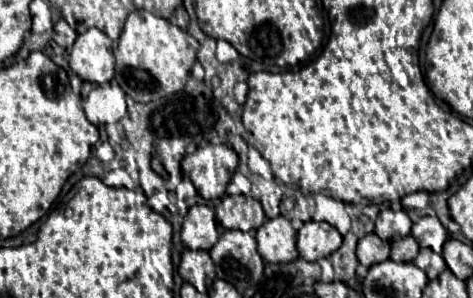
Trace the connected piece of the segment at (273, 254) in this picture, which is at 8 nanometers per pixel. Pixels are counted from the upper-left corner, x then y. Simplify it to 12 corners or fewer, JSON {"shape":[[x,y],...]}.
{"shape":[[284,216],[256,232],[264,262],[298,258],[296,230]]}

